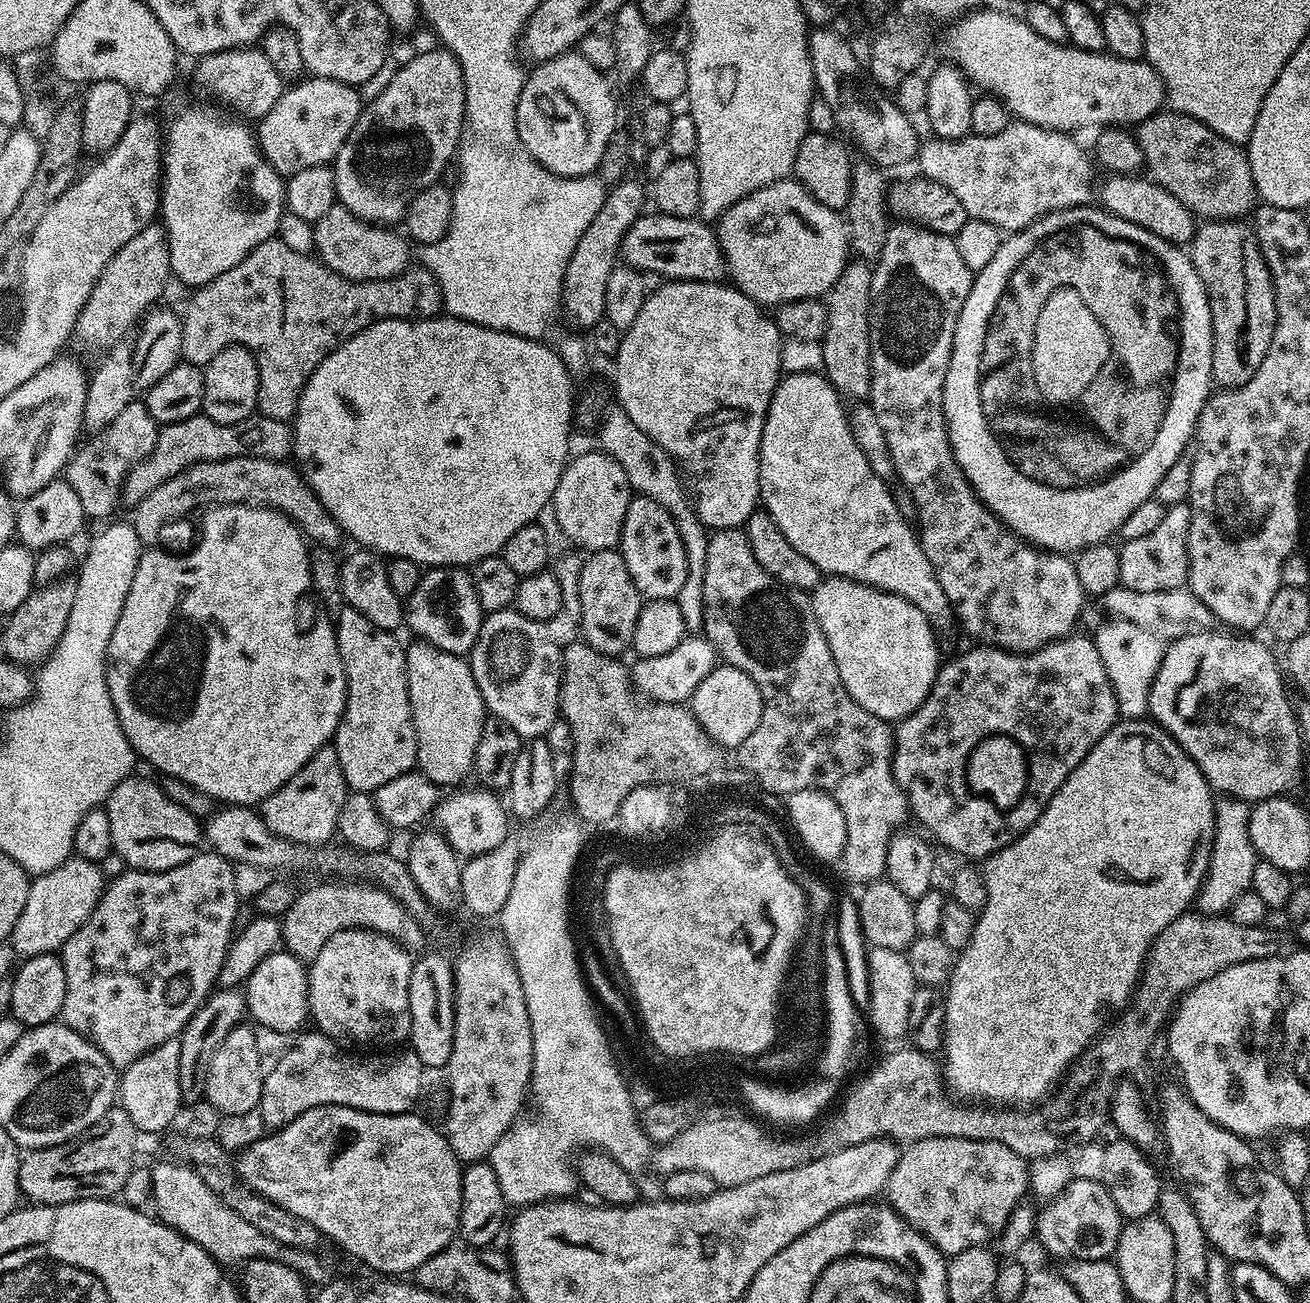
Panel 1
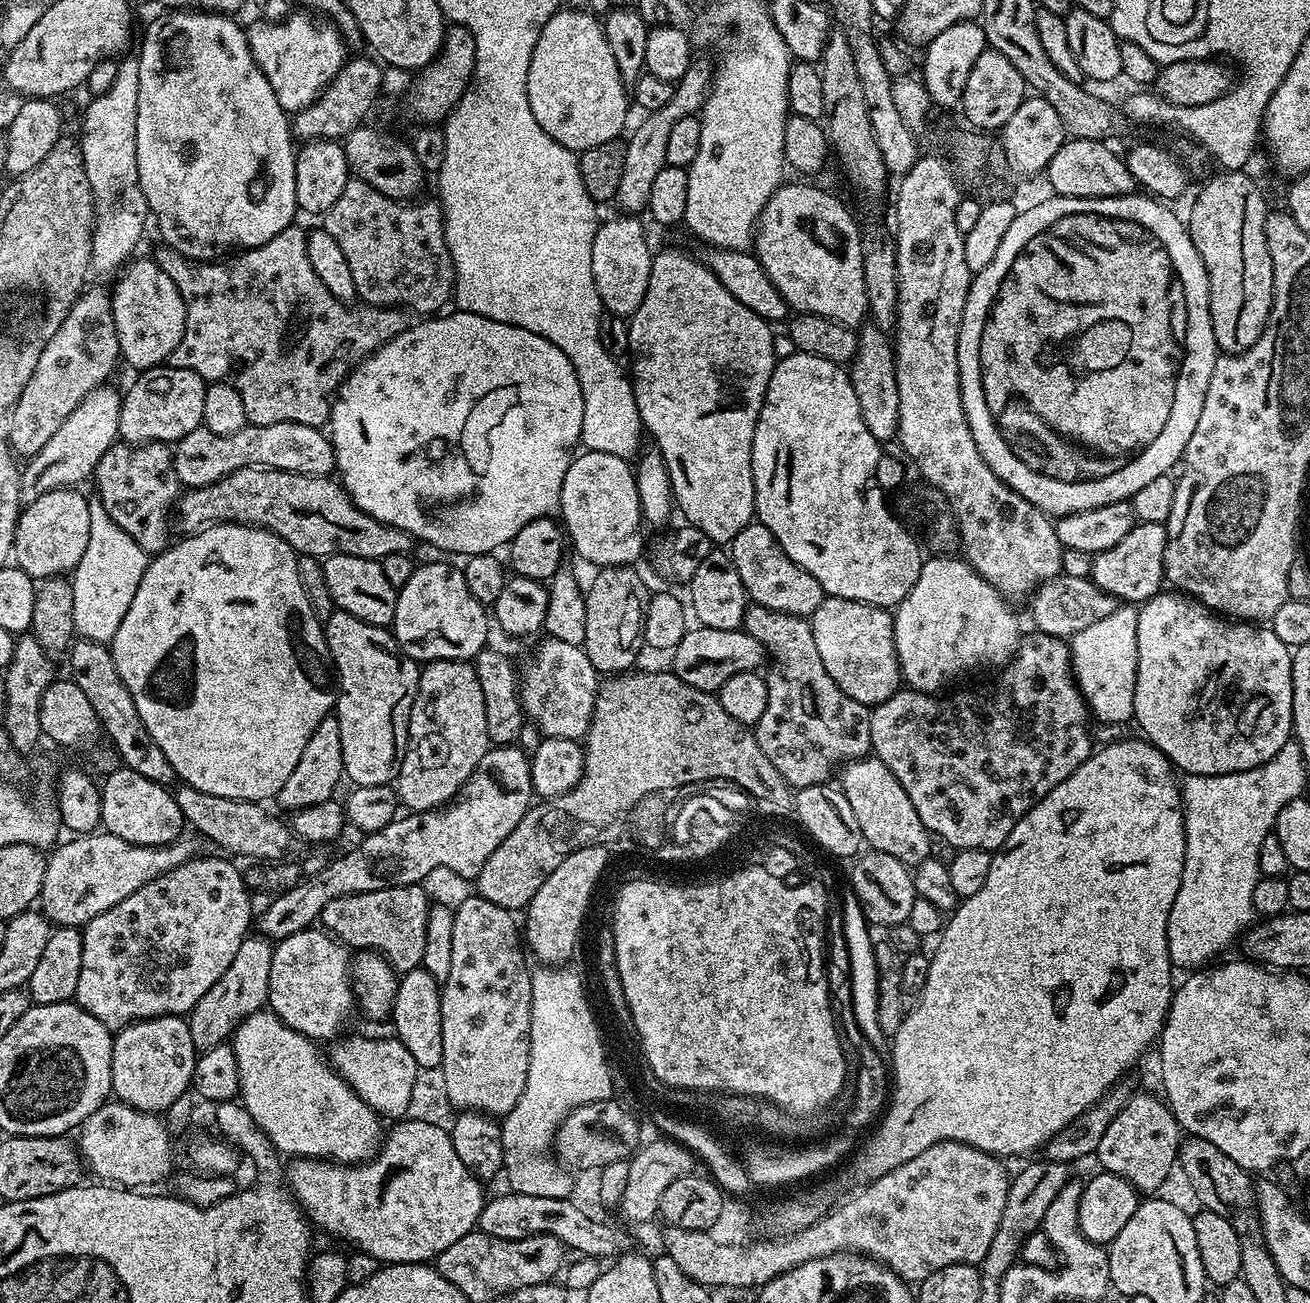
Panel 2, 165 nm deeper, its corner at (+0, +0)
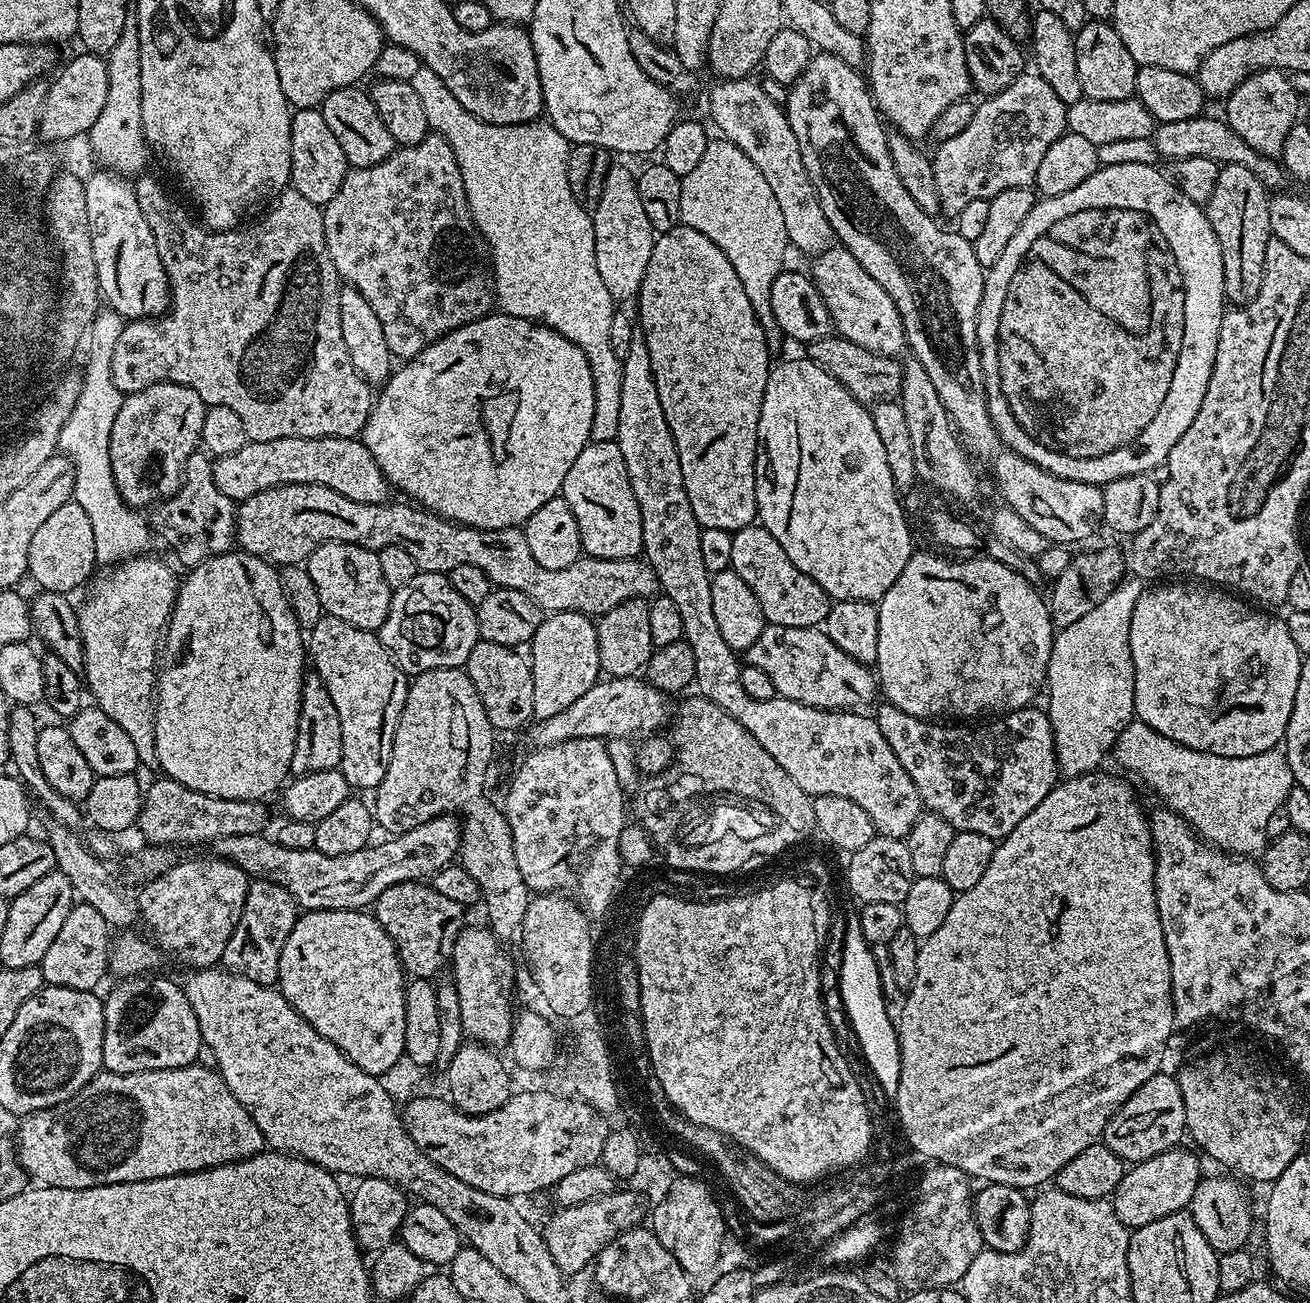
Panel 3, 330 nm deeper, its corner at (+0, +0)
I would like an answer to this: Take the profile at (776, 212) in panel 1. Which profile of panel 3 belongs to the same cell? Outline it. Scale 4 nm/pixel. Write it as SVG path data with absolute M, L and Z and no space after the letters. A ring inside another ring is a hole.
M833 246L815 257L811 264L810 275L822 294L822 302L826 302L826 310L830 310L832 327L839 335L879 356L896 358L900 351L905 351L904 327L894 298L862 270L854 254L842 246Z

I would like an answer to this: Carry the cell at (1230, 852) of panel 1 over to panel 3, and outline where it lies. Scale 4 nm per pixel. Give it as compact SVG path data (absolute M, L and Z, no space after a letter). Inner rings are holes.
M1135 718L1129 720L1118 734L1110 756L1125 768L1125 773L1133 772L1134 775L1141 776L1164 799L1161 800L1163 805L1170 811L1177 812L1205 844L1211 844L1234 856L1259 858L1264 855L1264 850L1270 843L1266 834L1270 814L1284 806L1294 786L1290 762L1284 757L1283 751L1250 754L1246 758L1222 758L1218 754L1190 750L1190 746L1182 746L1166 738L1166 734L1158 734L1158 730Z

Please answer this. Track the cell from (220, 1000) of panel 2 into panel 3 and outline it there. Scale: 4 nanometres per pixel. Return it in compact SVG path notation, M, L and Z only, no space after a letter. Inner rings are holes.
M253 879L248 885L246 906L242 906L242 918L238 918L238 926L234 926L230 942L226 942L223 967L239 976L250 976L259 984L275 985L280 978L282 946L286 946L290 930L294 930L297 915L294 898L282 886L269 880Z

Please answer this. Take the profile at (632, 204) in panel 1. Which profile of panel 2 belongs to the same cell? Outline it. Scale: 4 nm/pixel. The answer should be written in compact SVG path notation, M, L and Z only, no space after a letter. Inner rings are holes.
M693 59L692 65L682 74L680 80L675 81L676 92L662 106L662 110L654 110L643 117L644 121L632 132L632 137L624 144L626 162L622 165L622 182L618 182L618 190L614 201L615 207L624 214L640 214L647 209L650 198L650 182L658 175L666 164L666 141L670 138L670 129L681 118L697 115L704 107L704 99L708 97L708 90L712 86L713 61Z

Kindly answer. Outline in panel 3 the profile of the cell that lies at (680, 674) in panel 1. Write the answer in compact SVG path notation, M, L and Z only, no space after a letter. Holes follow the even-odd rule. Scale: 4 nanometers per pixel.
M768 624L762 630L758 640L746 651L746 663L758 666L758 670L770 674L770 682L774 682L777 696L784 696L799 704L811 708L827 708L829 710L860 710L878 696L878 677L871 667L838 650L828 633L819 627L799 628L798 626L778 626Z

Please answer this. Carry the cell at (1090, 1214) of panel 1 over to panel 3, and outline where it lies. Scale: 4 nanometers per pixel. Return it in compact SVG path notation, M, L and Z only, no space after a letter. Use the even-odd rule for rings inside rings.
M1177 1146L1154 1158L1143 1160L1140 1164L1133 1164L1125 1171L1122 1182L1118 1182L1110 1199L1114 1214L1118 1214L1120 1221L1129 1230L1141 1228L1158 1218L1166 1218L1170 1214L1187 1209L1202 1178L1201 1157L1195 1151L1192 1152L1187 1152L1184 1146Z

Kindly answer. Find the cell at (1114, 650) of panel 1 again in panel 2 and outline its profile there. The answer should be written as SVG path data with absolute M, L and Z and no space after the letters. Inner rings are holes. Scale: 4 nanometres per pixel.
M1119 606L1106 618L1091 623L1086 630L1080 630L1070 637L1072 650L1072 674L1076 678L1076 685L1084 696L1084 702L1088 705L1088 711L1096 716L1104 726L1121 726L1127 720L1133 719L1134 710L1134 686L1138 674L1138 611L1132 606Z

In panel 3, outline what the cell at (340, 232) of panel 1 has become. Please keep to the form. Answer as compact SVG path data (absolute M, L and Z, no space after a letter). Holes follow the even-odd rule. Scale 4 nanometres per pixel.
M429 134L417 145L408 147L397 147L396 151L390 153L382 162L365 168L349 167L342 186L338 186L338 194L330 198L330 202L323 205L324 213L324 241L326 250L330 254L330 262L336 267L336 275L347 287L358 290L366 302L378 314L378 322L382 322L382 334L386 334L386 342L391 348L393 357L401 361L410 360L417 356L424 347L432 341L442 338L450 330L458 330L458 326L466 326L478 318L489 315L494 304L494 296L490 291L490 268L480 257L482 252L482 237L476 230L476 224L466 202L466 190L462 186L462 174L456 165L454 154L439 134Z

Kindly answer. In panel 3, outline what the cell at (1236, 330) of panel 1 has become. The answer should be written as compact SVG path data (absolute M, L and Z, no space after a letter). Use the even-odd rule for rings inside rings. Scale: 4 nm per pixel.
M1225 164L1218 174L1218 182L1214 182L1214 194L1210 194L1206 205L1208 221L1222 250L1224 294L1236 306L1247 305L1262 286L1266 242L1272 236L1269 199L1269 189L1245 165Z

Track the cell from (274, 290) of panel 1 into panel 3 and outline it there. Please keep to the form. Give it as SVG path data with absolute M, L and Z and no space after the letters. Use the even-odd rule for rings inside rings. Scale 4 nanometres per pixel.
M141 174L135 177L134 187L136 197L138 198L138 207L142 210L142 215L146 217L146 222L150 226L150 230L154 233L154 246L158 246L158 258L162 258L162 266L166 270L166 278L168 279L168 291L170 293L170 307L167 313L159 318L149 318L147 320L130 320L127 321L122 330L118 342L114 345L114 358L110 361L110 370L114 374L114 386L118 386L118 390L122 393L137 392L138 390L146 390L146 386L154 386L162 382L171 382L171 384L181 384L182 386L190 386L190 390L194 390L198 394L198 398L202 398L205 405L208 406L230 406L230 410L234 410L234 414L238 414L238 418L242 421L242 430L246 430L248 439L251 442L270 442L274 438L356 438L361 435L364 427L364 421L368 418L368 413L372 411L374 403L373 385L365 382L363 378L354 370L354 366L348 357L346 350L346 342L342 342L342 326L338 322L338 277L336 275L336 267L330 262L330 254L326 250L326 242L324 241L324 213L321 205L310 202L310 198L302 198L302 194L298 194L295 190L285 190L275 197L272 209L261 218L257 224L252 224L247 228L233 228L231 232L214 232L210 228L204 227L203 223L194 219L193 213L183 208L154 177L149 174Z

